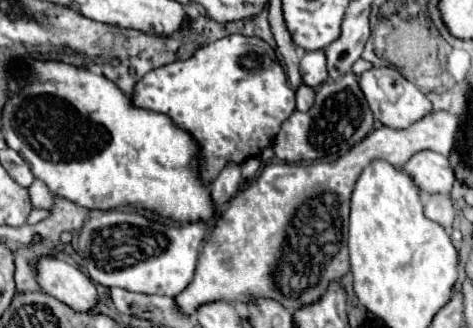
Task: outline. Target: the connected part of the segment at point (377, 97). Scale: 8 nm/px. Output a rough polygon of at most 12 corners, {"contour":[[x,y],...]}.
{"contour":[[393,67],[359,75],[373,117],[407,129],[431,101]]}

